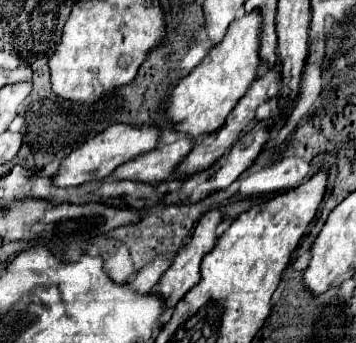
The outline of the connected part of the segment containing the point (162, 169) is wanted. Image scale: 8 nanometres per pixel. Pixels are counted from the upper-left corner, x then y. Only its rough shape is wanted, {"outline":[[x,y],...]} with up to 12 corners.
{"outline":[[181,137],[123,163],[109,179],[161,183],[191,151]]}

